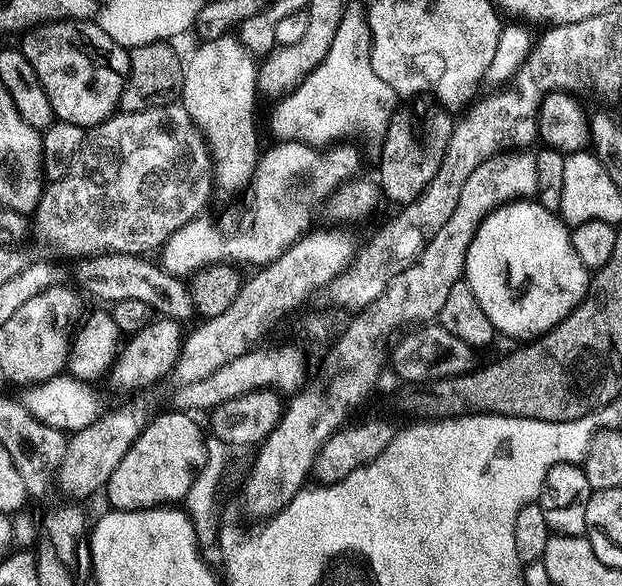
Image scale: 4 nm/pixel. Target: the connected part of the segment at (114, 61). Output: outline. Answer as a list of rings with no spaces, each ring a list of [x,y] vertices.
[[[47,21],[21,34],[20,48],[32,65],[59,121],[93,127],[114,116],[130,66],[128,50],[90,21]]]

